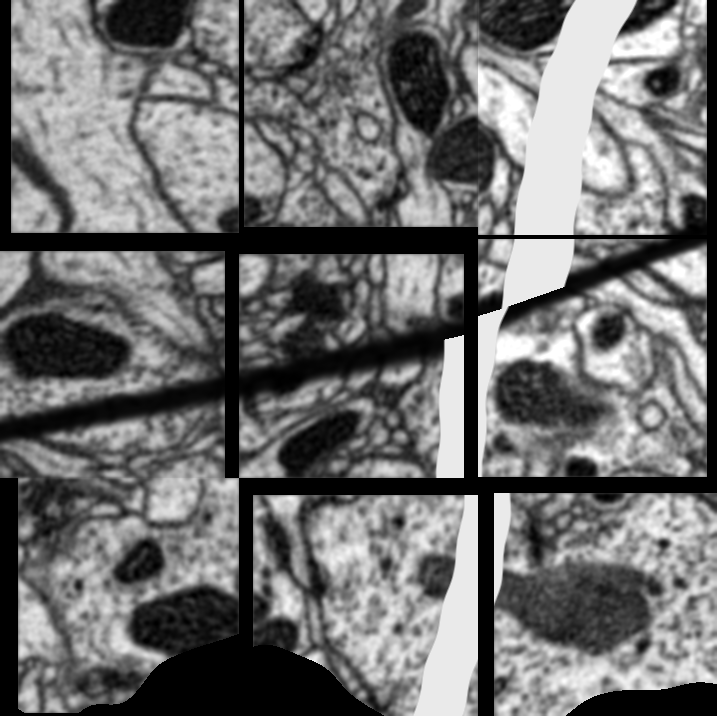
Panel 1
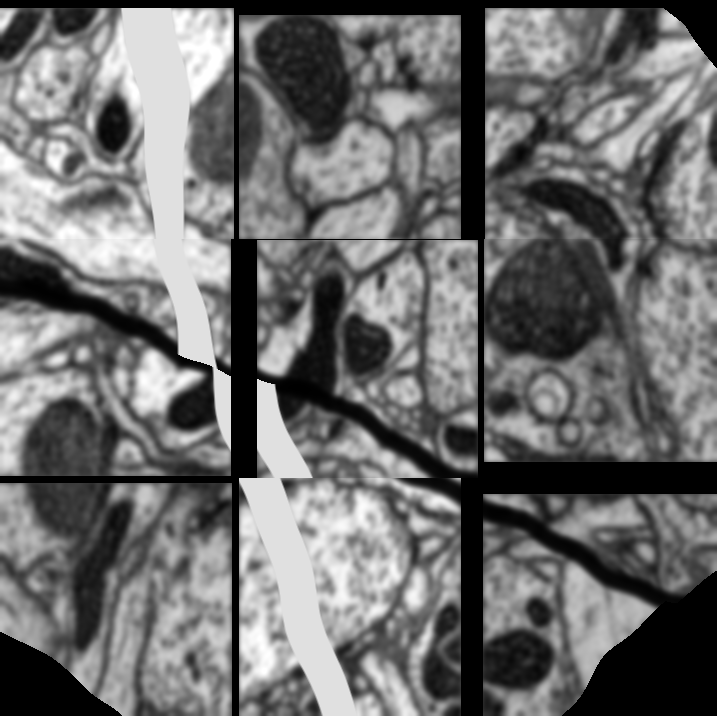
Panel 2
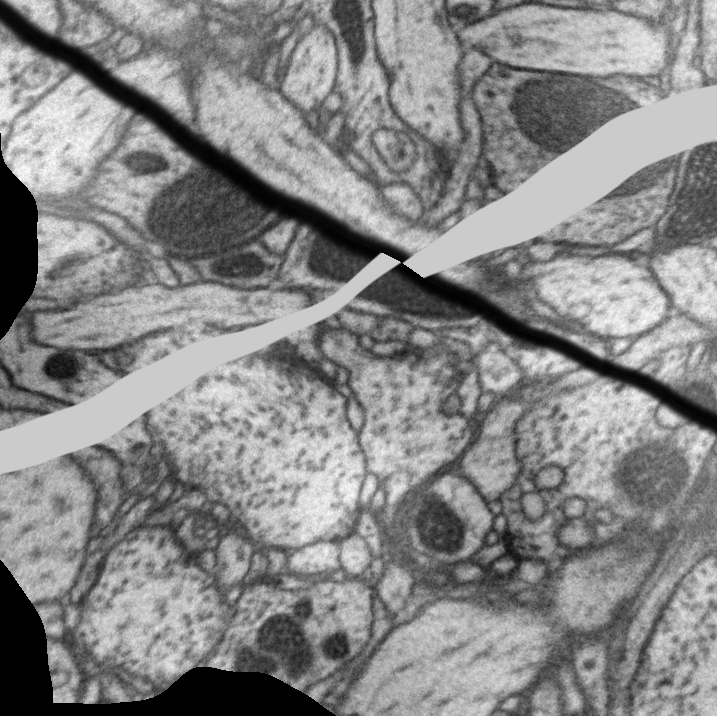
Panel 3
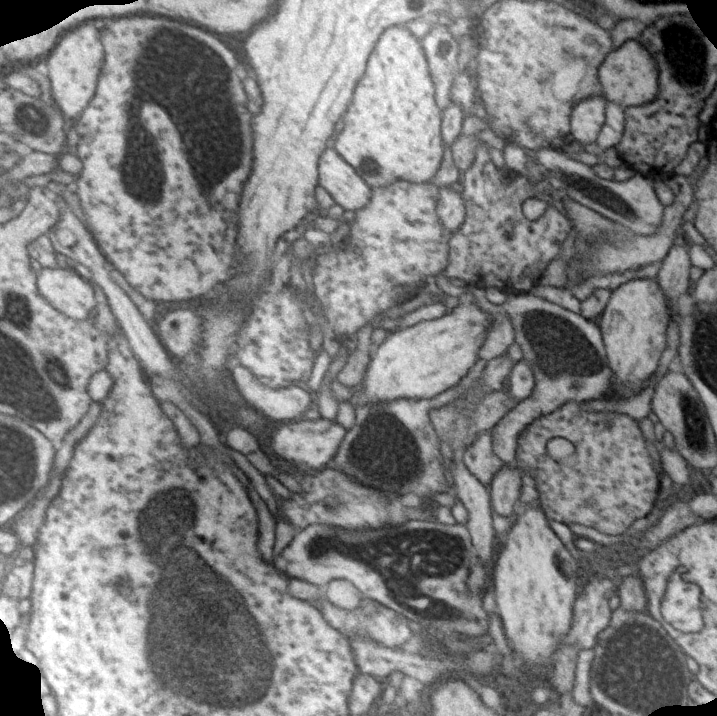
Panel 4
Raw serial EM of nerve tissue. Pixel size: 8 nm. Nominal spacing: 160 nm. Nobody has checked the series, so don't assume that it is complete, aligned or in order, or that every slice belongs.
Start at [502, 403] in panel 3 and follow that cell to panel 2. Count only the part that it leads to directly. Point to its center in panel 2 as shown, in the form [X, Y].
[464, 439]

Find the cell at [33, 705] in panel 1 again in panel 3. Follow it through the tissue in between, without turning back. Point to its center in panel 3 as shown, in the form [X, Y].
[144, 607]

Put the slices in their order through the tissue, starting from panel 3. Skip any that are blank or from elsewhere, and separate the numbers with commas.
3, 2, 1, 4

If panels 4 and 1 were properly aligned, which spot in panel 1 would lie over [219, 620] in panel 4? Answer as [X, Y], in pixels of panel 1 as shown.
[585, 585]

